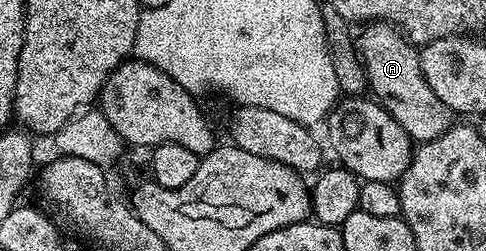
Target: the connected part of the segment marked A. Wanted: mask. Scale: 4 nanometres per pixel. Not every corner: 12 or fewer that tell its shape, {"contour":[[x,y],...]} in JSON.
{"contour":[[387,22],[364,25],[366,85],[412,143],[457,115],[425,84],[419,50]]}

